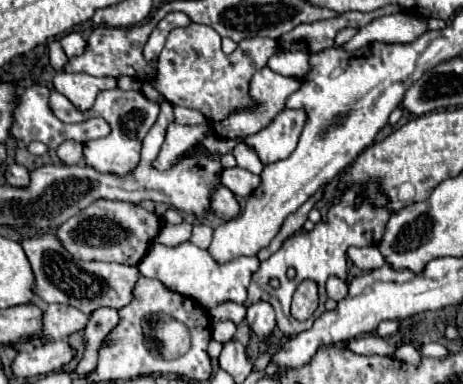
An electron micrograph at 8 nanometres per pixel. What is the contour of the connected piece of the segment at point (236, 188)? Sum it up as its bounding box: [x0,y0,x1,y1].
[220,167,260,197]

